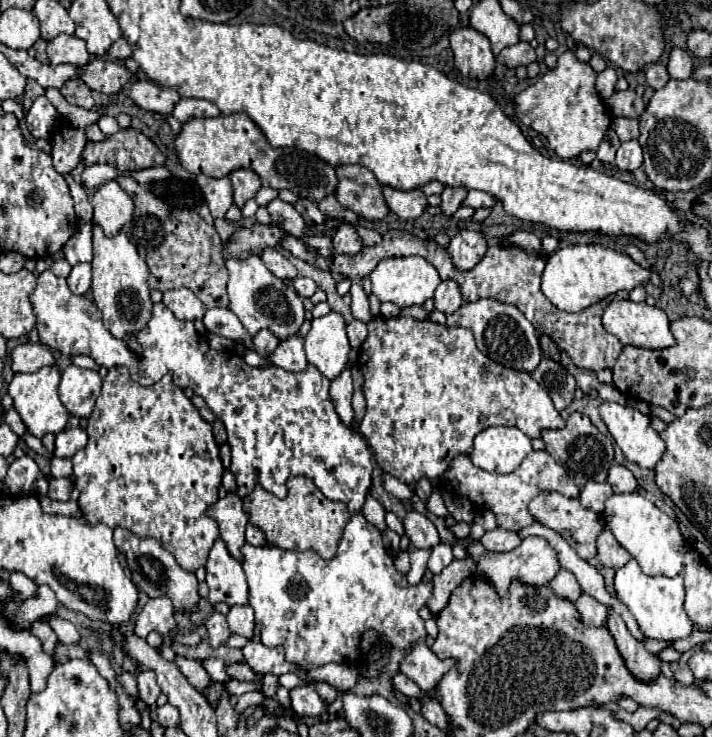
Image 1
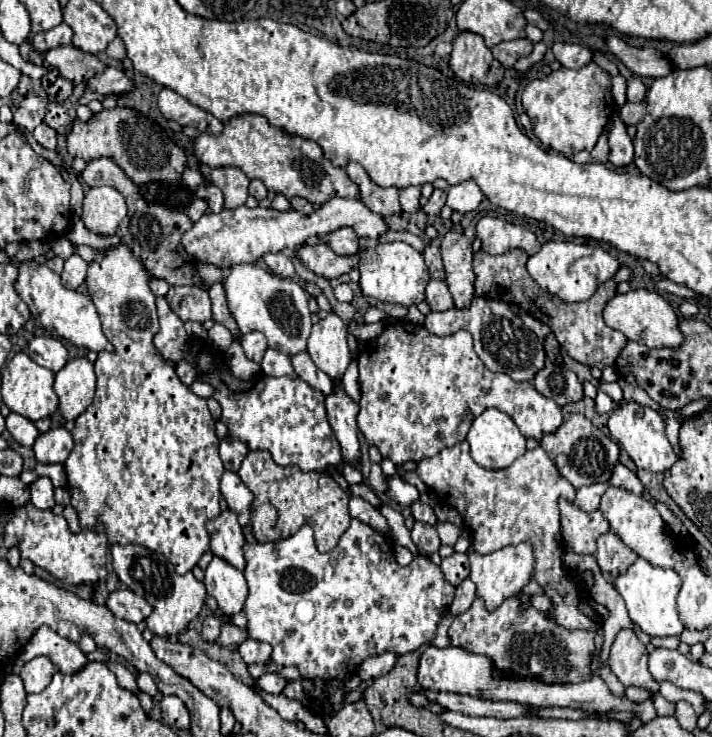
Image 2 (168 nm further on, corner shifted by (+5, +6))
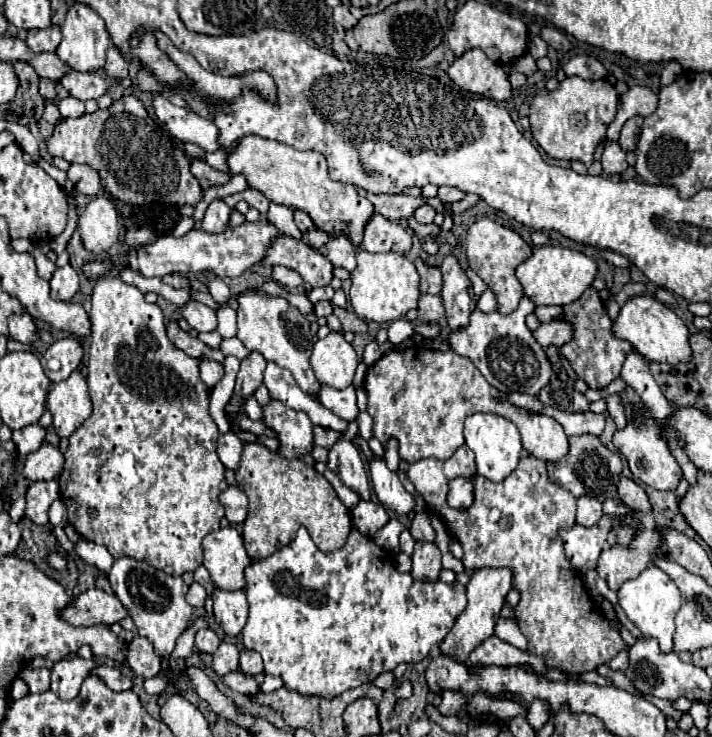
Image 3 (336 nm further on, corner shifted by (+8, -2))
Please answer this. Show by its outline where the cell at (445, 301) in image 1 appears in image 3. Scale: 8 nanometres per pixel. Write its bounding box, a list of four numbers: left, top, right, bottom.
[417,295,445,323]

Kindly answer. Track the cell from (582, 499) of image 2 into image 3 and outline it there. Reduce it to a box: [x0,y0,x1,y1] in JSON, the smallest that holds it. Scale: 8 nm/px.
[577,497,603,527]

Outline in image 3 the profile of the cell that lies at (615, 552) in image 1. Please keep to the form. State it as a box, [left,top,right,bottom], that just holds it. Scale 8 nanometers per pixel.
[597,527,659,591]

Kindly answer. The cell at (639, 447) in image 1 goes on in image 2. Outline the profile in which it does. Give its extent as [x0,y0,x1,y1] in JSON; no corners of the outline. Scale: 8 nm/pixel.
[608,403,676,473]

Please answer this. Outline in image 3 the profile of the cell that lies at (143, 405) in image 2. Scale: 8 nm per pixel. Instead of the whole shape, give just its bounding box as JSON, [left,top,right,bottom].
[59,275,229,575]

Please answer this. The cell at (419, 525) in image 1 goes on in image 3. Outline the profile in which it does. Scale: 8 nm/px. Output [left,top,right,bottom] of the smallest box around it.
[411,543,441,581]

